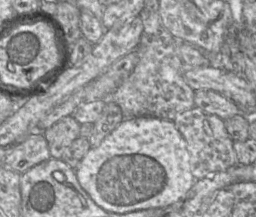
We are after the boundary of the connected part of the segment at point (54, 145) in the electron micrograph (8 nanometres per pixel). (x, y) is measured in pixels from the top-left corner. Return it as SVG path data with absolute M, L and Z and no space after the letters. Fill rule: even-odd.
M66 116L43 131L51 158L63 158L73 141L80 137L81 125L73 116Z

